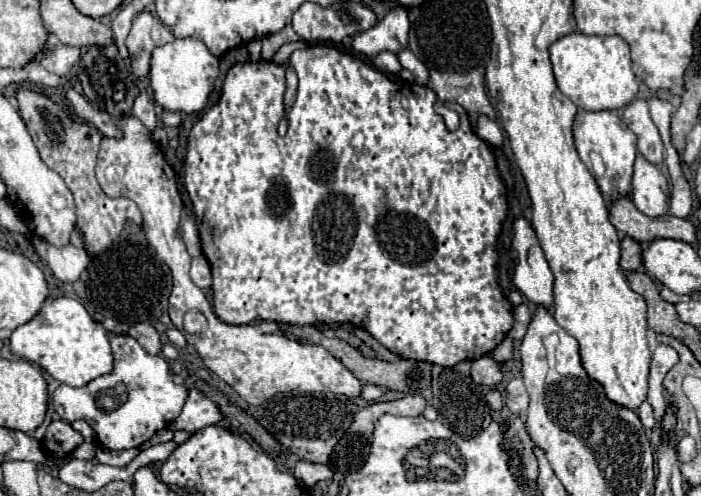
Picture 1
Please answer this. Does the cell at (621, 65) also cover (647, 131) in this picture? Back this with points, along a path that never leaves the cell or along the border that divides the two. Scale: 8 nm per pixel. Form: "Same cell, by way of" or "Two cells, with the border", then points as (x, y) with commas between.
Two cells, with the border (621, 111), (623, 108), (625, 108), (625, 106), (628, 106), (632, 101), (635, 101), (639, 96)

